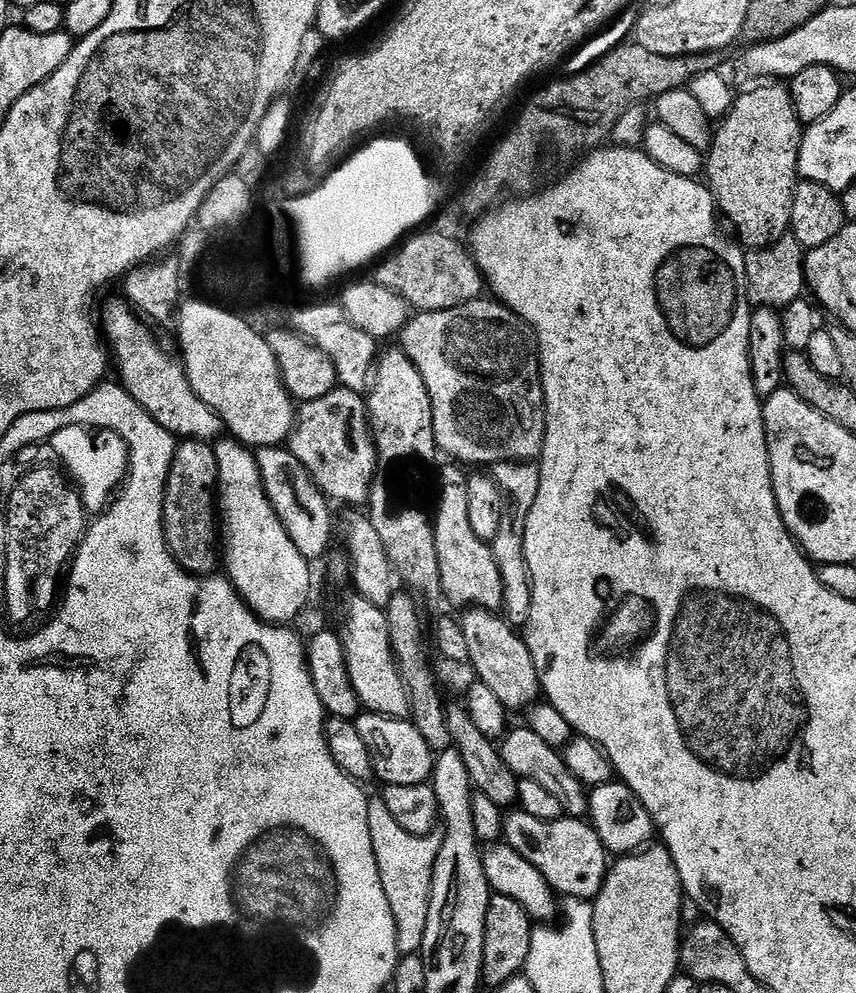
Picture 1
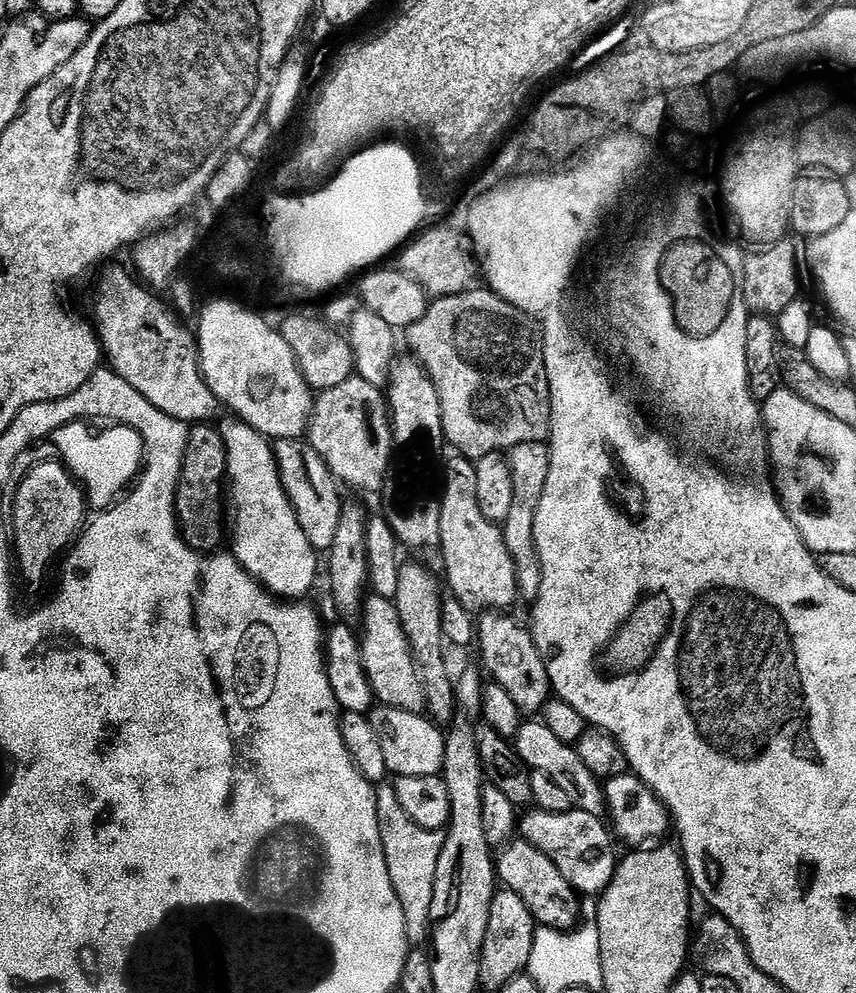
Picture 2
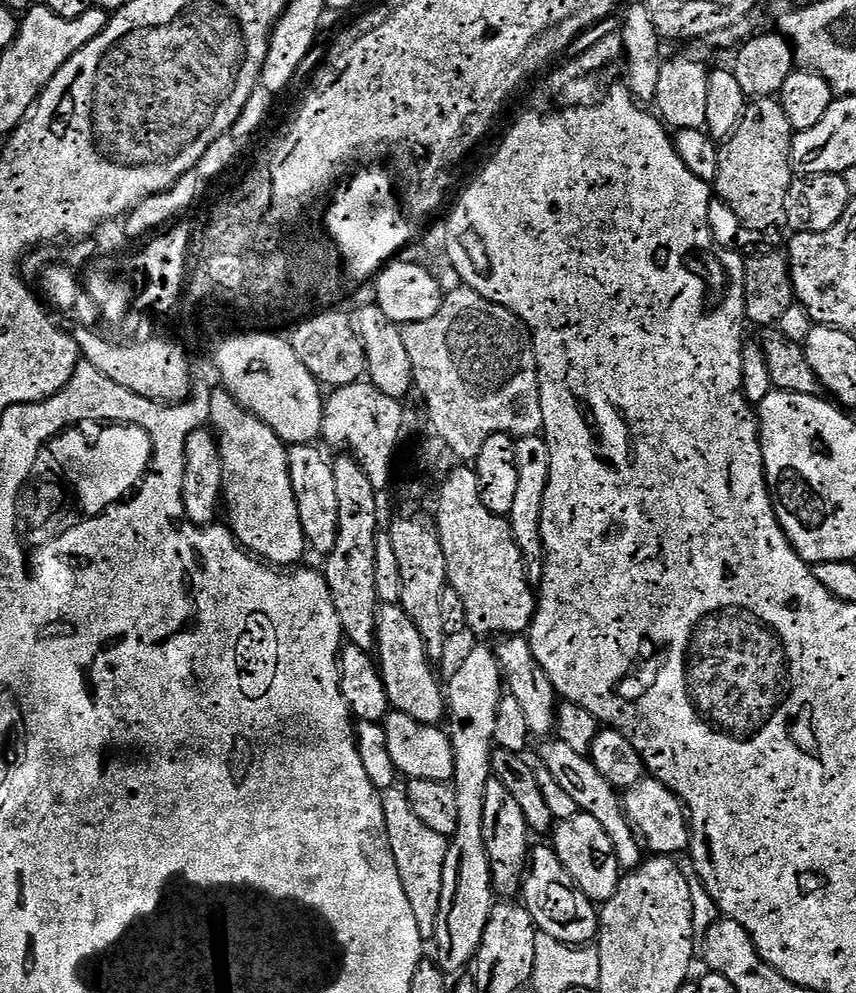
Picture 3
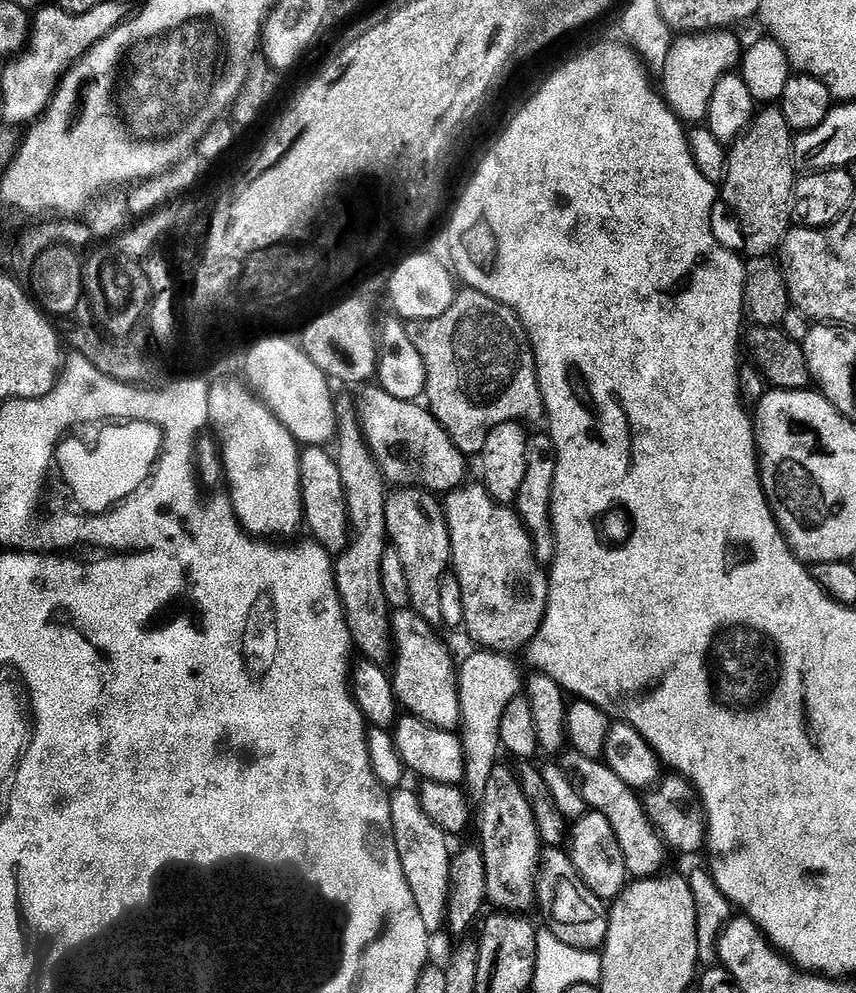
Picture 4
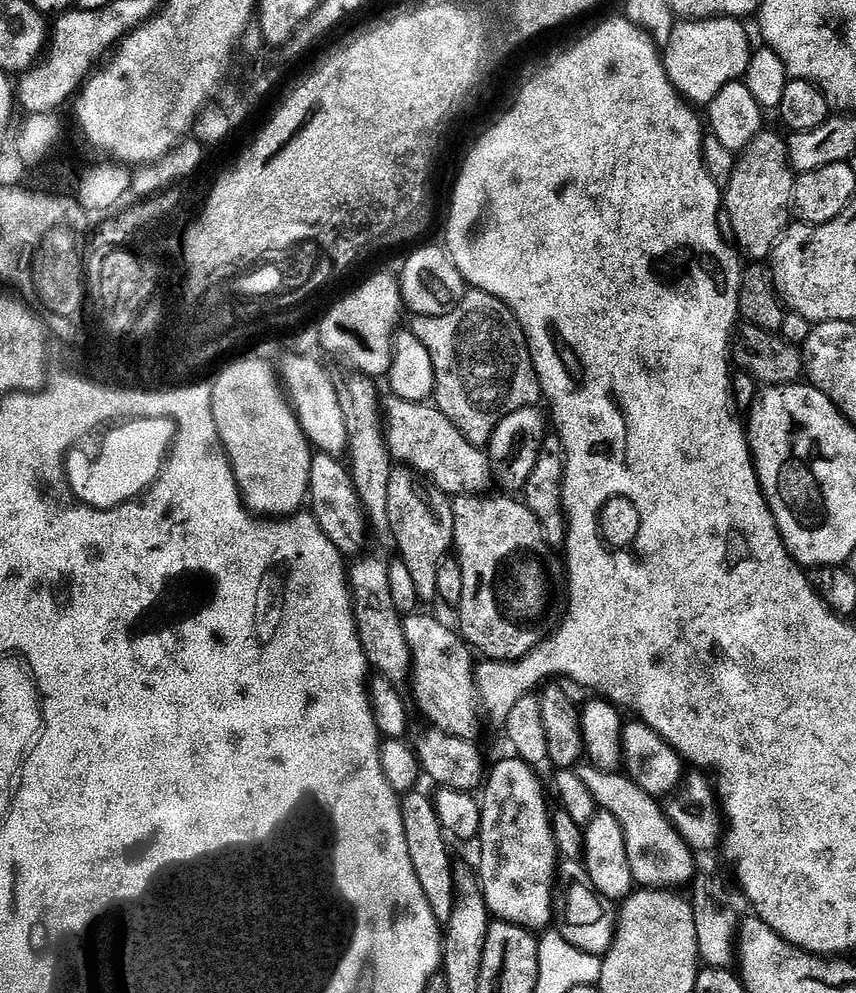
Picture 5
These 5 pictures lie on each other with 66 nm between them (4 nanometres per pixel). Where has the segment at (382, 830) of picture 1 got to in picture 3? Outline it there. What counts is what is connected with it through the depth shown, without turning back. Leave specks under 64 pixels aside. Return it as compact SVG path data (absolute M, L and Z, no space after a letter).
M395 787L395 788L387 788L383 791L382 794L383 798L383 813L386 814L386 828L387 828L387 836L390 838L390 846L391 846L391 852L394 854L395 858L395 865L398 866L398 872L399 877L402 878L402 886L403 889L406 891L406 896L410 901L410 906L414 909L414 916L418 921L419 926L419 932L422 934L424 940L426 942L432 940L432 936L436 932L436 924L438 928L438 923L441 917L441 894L442 894L442 872L444 870L445 866L445 856L448 853L448 846L449 841L447 840L447 837L440 836L434 832L434 830L430 830L428 826L416 814L413 812L413 808L410 806L409 798L407 791L405 789L402 789L401 787Z

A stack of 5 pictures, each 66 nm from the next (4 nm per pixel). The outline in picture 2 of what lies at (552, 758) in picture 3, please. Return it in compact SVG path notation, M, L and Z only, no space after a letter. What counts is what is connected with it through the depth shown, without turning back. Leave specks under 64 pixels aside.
M543 722L521 723L514 739L514 747L525 766L532 772L546 774L556 786L564 791L569 805L575 810L602 818L607 813L601 781L586 768L575 747L562 743L547 724Z

